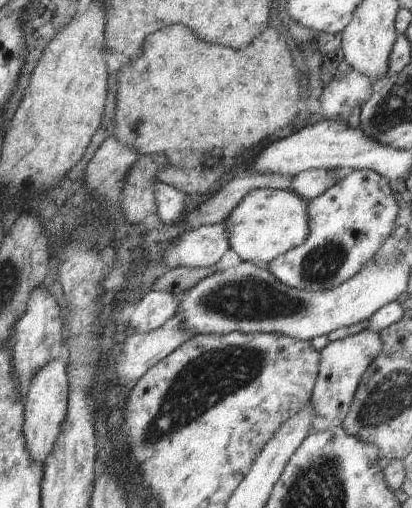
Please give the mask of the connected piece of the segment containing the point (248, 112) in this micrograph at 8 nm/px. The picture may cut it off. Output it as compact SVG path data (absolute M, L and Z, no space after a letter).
M172 24L170 28L164 28L156 34L150 36L150 42L146 40L144 44L144 52L140 58L128 62L119 76L119 88L116 94L118 106L116 111L116 120L118 126L114 136L125 145L135 148L141 155L166 155L168 162L166 166L158 171L157 181L175 186L185 194L206 194L210 192L210 188L222 180L222 176L226 174L226 170L230 170L232 166L236 166L236 162L244 156L246 150L254 150L258 148L266 136L278 132L280 128L290 127L290 122L296 118L296 114L300 114L298 105L300 106L300 90L298 87L298 72L294 68L294 58L288 50L288 44L280 38L280 34L274 28L266 28L258 40L254 40L248 48L244 50L232 50L232 48L224 48L224 46L214 46L206 40L200 40L190 28L186 28L184 24Z

